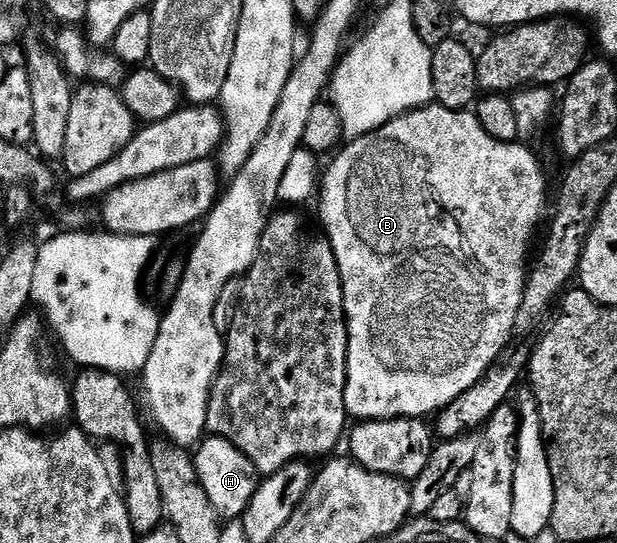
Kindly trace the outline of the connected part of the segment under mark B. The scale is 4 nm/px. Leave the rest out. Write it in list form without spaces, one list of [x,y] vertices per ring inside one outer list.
[[[434,102],[426,104],[424,108],[417,108],[414,112],[405,112],[379,130],[360,136],[358,140],[349,140],[333,156],[338,155],[334,158],[333,165],[326,172],[324,169],[319,180],[321,224],[325,227],[324,239],[329,241],[335,254],[343,286],[345,322],[349,325],[345,410],[354,421],[432,417],[455,398],[471,390],[471,386],[478,384],[485,373],[502,359],[501,351],[508,346],[509,339],[515,336],[527,265],[531,260],[529,247],[533,244],[537,223],[546,219],[545,172],[541,169],[540,162],[524,147],[527,148],[521,142],[505,143],[491,137],[472,111],[447,110],[442,104]]]

